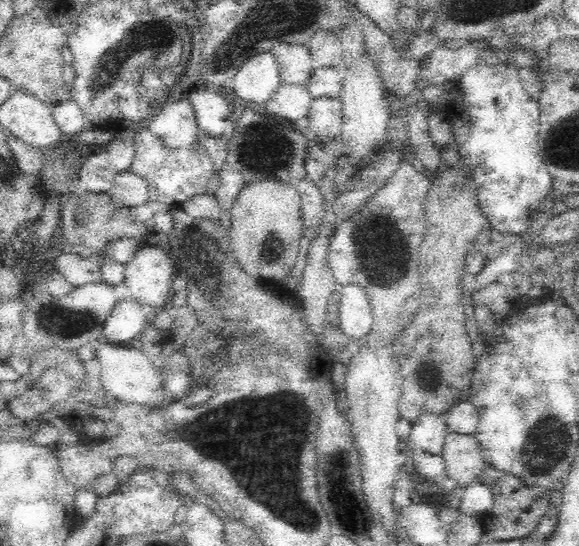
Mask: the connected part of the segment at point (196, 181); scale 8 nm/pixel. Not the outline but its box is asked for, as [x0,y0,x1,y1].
[130,130,214,204]

